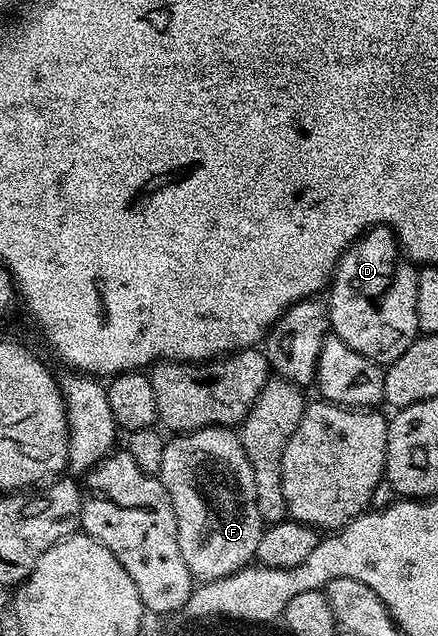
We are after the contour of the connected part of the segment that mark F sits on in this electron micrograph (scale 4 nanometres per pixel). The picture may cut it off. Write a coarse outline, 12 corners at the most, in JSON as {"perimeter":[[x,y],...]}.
{"perimeter":[[234,428],[167,439],[160,479],[202,582],[255,559],[264,521]]}

